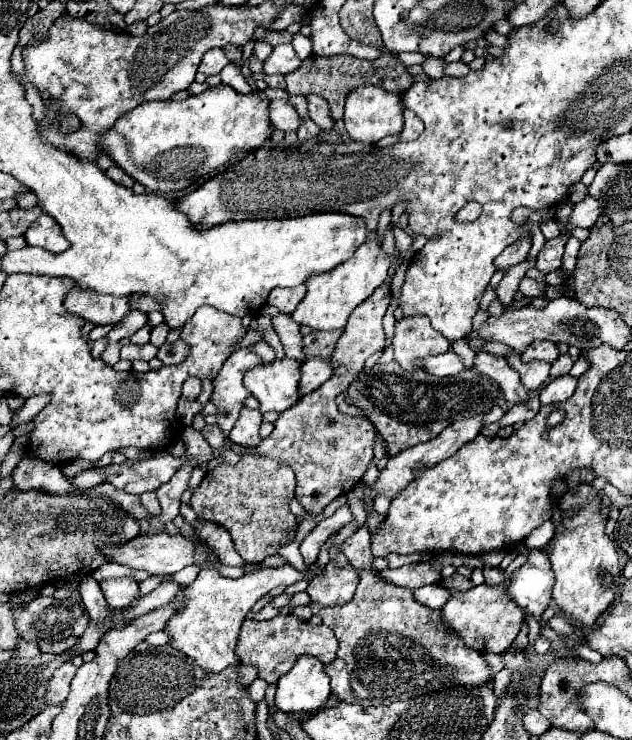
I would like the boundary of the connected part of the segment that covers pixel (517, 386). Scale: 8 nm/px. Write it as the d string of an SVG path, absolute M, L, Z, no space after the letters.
M478 353L474 357L474 367L480 371L480 375L488 377L500 387L506 401L515 404L529 399L532 391L522 387L520 377L502 357L490 355L490 353Z

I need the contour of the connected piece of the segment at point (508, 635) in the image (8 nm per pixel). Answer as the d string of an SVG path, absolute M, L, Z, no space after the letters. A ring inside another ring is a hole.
M506 583L496 587L478 585L468 591L452 591L440 613L444 621L456 631L456 635L460 635L464 645L480 653L504 653L516 639L524 621L522 609L506 593Z

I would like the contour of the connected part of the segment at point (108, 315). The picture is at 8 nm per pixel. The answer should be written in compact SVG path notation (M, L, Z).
M76 287L74 291L68 291L64 307L70 313L80 315L84 321L90 321L94 325L116 325L116 321L124 319L132 311L132 299L136 297L100 295L98 291Z

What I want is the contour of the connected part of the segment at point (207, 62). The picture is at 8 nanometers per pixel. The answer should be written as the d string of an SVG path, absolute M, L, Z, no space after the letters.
M210 49L210 51L204 55L198 71L202 71L204 75L218 75L228 63L230 63L230 61L228 61L224 49Z

